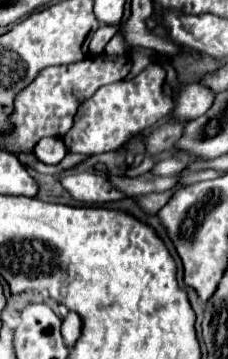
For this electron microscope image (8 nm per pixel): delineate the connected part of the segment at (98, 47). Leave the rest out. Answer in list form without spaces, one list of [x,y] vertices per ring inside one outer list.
[[[103,25],[92,36],[89,43],[89,53],[91,55],[101,55],[104,53],[105,46],[117,33],[118,26]]]

